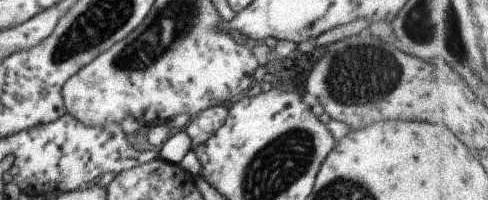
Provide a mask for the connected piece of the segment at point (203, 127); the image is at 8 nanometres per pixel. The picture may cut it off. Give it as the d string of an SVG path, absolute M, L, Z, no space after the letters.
M228 103L218 104L196 114L189 120L185 132L192 139L191 149L200 147L206 139L210 139L228 117Z

